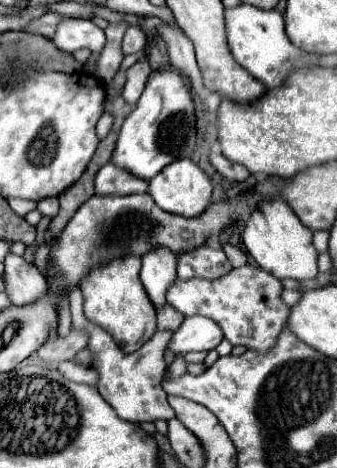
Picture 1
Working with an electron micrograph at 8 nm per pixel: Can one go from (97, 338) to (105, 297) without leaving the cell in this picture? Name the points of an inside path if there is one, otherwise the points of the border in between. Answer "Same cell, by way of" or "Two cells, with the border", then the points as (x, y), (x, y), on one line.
Two cells, with the border (80, 288), (83, 295), (84, 317), (91, 321), (91, 324), (107, 331), (112, 336), (112, 339), (114, 339), (115, 344), (122, 348), (122, 351)

